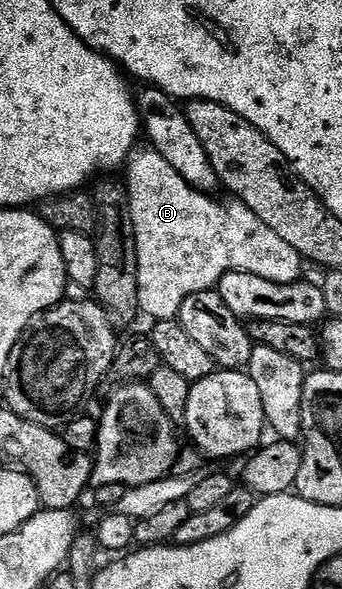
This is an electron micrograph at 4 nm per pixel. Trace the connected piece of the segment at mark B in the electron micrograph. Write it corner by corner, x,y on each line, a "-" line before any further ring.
153,147
135,148
125,166
126,201
130,226
134,228
134,250
138,260
138,309
154,317
155,322
173,321
180,311
180,303
188,295
196,295
205,289
214,289
219,279
229,273
247,273
260,275
268,283
290,285
303,276
304,259
296,247
288,247
272,227
264,224
252,210
241,203
221,205
208,193
193,189
176,170
168,167
164,159

